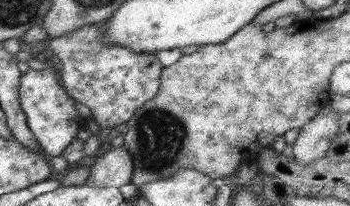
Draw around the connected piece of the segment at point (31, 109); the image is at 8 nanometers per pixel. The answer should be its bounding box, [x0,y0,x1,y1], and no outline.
[19,68,84,157]

